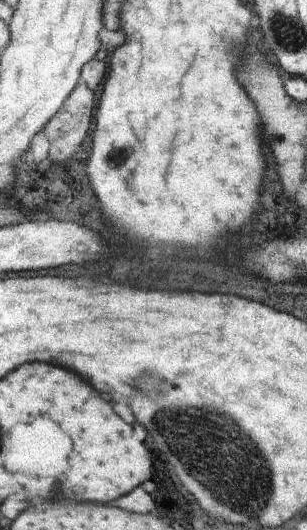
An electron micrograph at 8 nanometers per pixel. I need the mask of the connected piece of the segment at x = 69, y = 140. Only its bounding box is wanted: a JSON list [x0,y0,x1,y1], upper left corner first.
[44,80,95,164]

